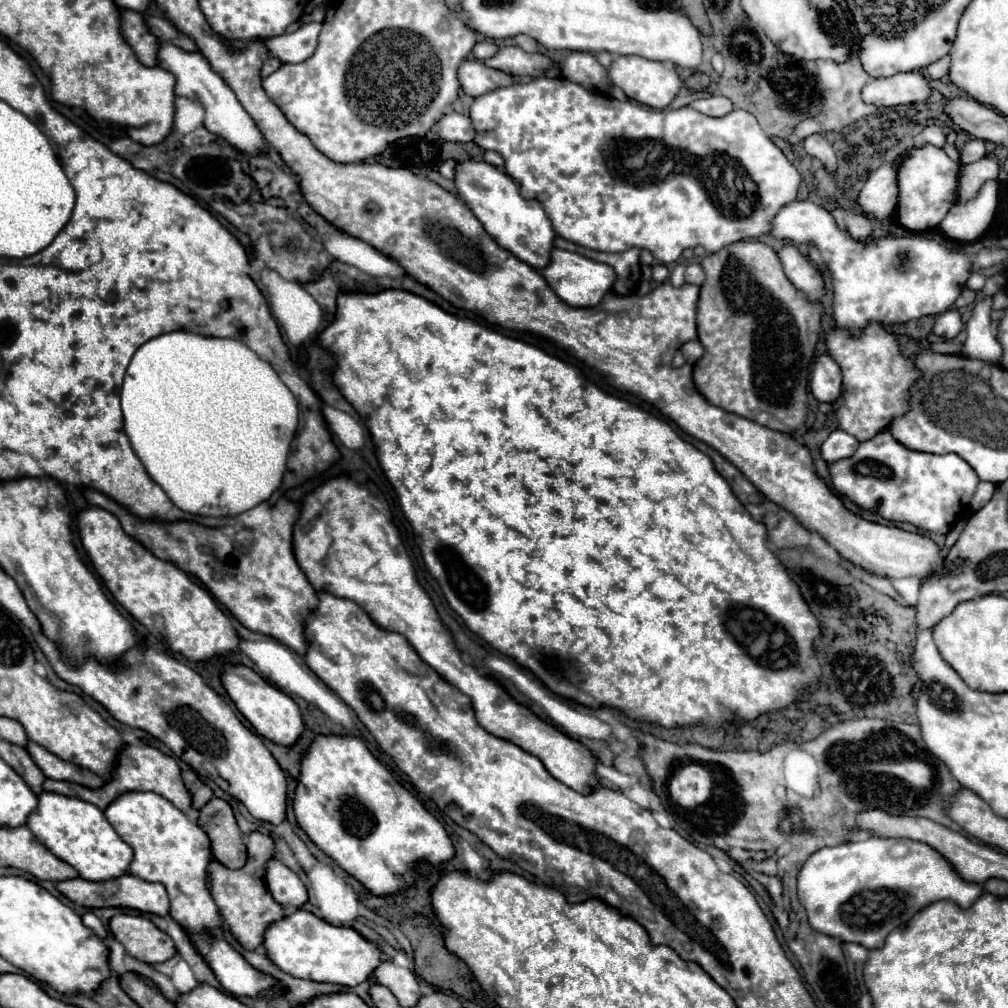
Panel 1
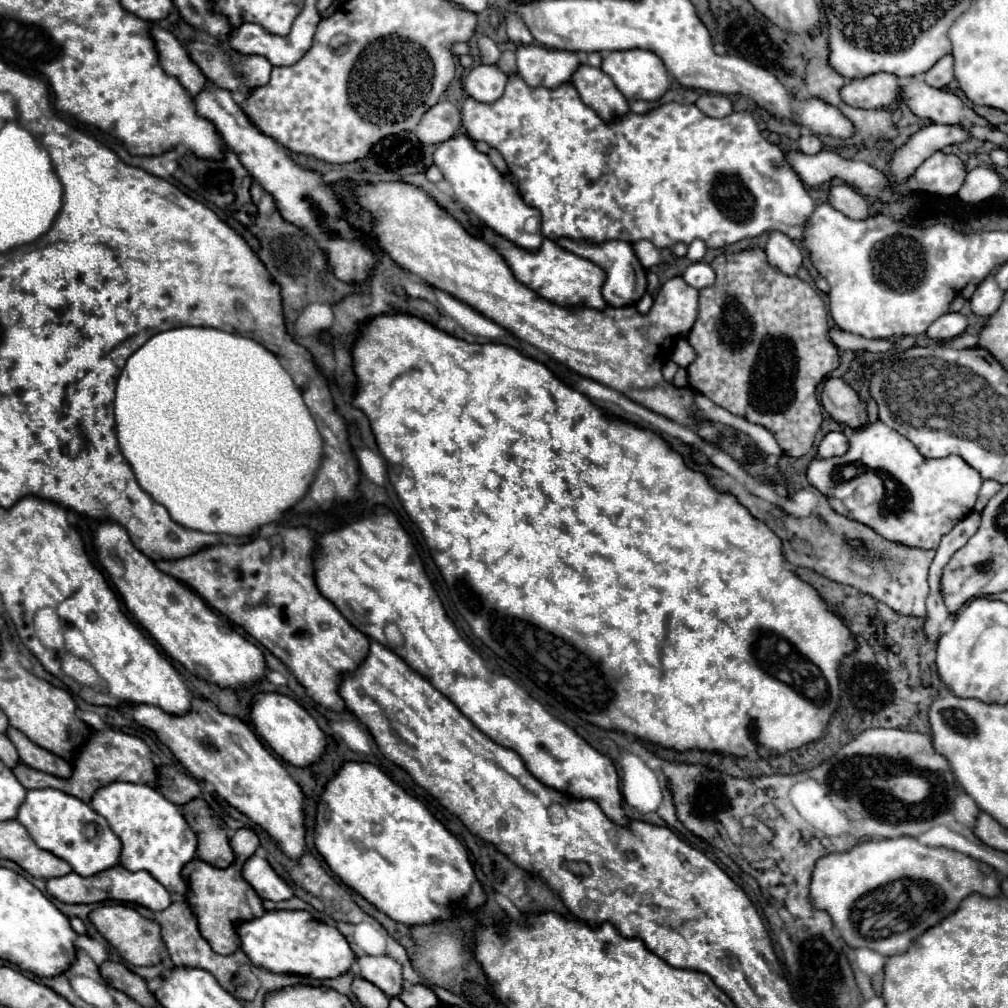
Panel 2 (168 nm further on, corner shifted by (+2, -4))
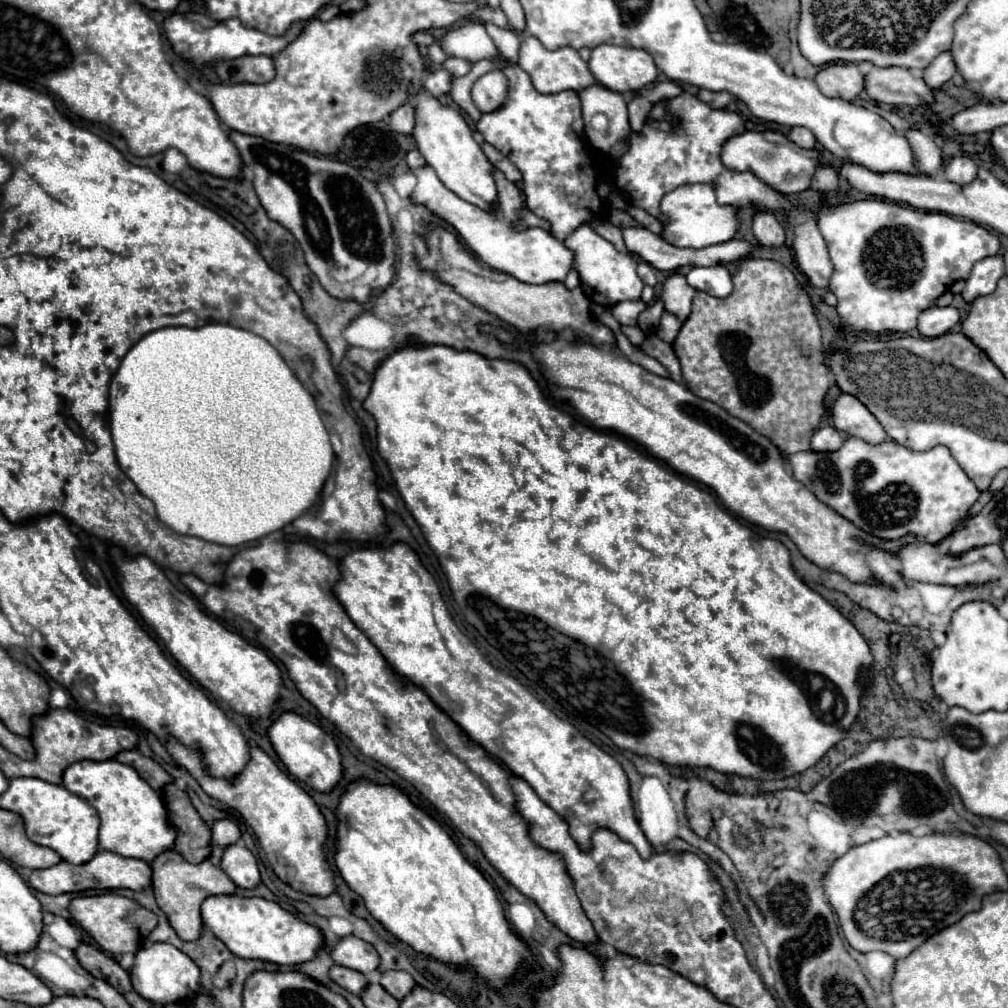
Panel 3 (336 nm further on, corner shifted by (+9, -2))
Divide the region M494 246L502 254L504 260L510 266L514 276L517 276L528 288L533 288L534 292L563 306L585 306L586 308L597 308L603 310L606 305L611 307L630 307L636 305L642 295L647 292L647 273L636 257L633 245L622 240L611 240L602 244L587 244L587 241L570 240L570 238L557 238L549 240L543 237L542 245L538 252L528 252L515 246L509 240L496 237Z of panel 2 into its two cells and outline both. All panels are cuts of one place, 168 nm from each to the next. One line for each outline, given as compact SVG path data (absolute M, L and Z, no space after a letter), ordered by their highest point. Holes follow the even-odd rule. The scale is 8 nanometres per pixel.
M496 237L495 241L498 241L494 244L495 248L502 254L514 276L528 288L533 288L542 298L563 306L585 306L598 310L606 307L607 303L601 292L603 281L606 281L606 272L597 264L566 251L556 241L545 237L538 252L523 250L502 237Z
M557 238L556 244L572 252L582 259L590 260L606 272L606 281L602 285L603 300L611 307L630 307L636 305L642 295L647 292L647 273L636 257L633 245L622 240L611 240L602 244L587 244L587 241L570 240L570 238Z

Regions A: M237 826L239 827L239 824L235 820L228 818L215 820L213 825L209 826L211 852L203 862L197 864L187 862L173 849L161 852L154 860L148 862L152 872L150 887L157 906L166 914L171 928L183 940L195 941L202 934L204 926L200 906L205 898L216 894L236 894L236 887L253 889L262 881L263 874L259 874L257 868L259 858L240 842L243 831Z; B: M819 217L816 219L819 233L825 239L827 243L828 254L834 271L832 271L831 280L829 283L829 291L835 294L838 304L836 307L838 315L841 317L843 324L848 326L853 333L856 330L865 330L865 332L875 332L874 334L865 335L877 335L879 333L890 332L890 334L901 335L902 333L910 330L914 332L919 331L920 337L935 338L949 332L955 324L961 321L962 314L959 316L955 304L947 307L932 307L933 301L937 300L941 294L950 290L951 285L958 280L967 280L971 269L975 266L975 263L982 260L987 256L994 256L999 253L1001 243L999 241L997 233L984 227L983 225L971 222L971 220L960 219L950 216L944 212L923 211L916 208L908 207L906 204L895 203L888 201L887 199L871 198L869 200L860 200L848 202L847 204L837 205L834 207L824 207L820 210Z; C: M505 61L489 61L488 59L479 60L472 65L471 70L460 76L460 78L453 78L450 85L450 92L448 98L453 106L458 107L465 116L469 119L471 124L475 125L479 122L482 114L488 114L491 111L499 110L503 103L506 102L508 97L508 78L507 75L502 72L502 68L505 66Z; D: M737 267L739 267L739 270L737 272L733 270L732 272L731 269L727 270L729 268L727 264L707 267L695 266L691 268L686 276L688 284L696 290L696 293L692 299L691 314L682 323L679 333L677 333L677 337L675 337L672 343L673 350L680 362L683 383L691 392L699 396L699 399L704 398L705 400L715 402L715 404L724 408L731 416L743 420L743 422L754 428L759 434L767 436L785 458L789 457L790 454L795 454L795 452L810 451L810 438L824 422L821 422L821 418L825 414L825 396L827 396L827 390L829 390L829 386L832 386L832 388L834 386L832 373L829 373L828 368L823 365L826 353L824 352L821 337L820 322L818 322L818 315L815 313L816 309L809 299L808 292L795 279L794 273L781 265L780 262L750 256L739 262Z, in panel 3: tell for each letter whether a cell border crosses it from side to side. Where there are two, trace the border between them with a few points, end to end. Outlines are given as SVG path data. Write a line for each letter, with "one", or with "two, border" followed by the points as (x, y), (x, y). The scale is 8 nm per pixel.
A: two, border (239, 842), (230, 843), (223, 850), (219, 861), (222, 871), (236, 886)
B: two, border (931, 307), (927, 307), (917, 317), (915, 331)
C: two, border (501, 69), (496, 68), (486, 71), (470, 87), (470, 97), (474, 105), (482, 113)
D: two, border (732, 272), (731, 281), (733, 288), (729, 295), (716, 297), (706, 291), (696, 291)

